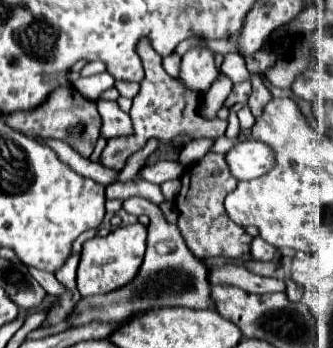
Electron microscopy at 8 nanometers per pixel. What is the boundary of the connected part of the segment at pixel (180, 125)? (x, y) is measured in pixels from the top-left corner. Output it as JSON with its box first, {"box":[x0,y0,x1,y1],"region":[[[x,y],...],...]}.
{"box":[100,39,228,171],"region":[[[142,39],[142,43],[138,43],[138,55],[144,63],[146,77],[140,83],[140,91],[134,97],[134,103],[130,109],[134,131],[128,137],[110,139],[100,155],[102,165],[106,165],[110,169],[118,169],[118,171],[124,167],[126,159],[134,151],[138,151],[138,149],[142,149],[142,145],[146,145],[146,141],[150,137],[158,137],[158,139],[162,139],[162,143],[168,143],[170,139],[174,139],[180,133],[188,133],[194,139],[198,139],[198,137],[214,137],[216,139],[216,137],[225,134],[228,126],[227,120],[223,120],[223,123],[214,123],[214,121],[206,121],[198,115],[202,95],[198,95],[196,91],[190,91],[180,79],[174,79],[164,71],[162,57],[152,49],[148,39]]]}

